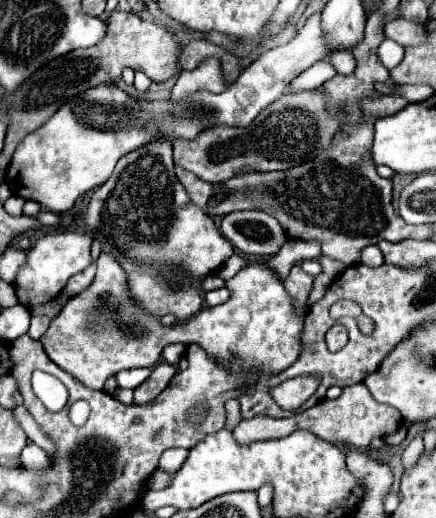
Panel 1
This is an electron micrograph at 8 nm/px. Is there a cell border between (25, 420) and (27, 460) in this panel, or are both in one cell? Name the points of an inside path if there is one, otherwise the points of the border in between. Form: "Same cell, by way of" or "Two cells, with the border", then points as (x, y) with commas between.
Two cells, with the border (28, 440), (34, 442), (34, 444), (37, 444), (40, 448), (43, 448), (46, 451), (46, 454), (48, 454), (49, 459), (52, 460)

